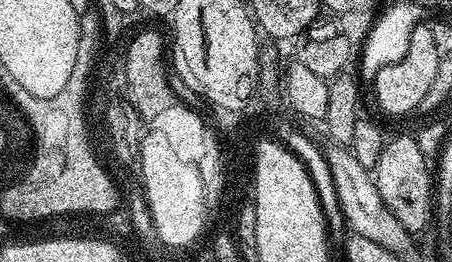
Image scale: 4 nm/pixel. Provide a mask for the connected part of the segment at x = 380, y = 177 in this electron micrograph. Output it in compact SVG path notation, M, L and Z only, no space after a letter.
M395 136L386 141L381 150L381 156L373 169L375 185L381 190L381 202L405 226L405 230L412 234L423 232L433 220L433 172L429 169L429 161L421 152L416 137Z

